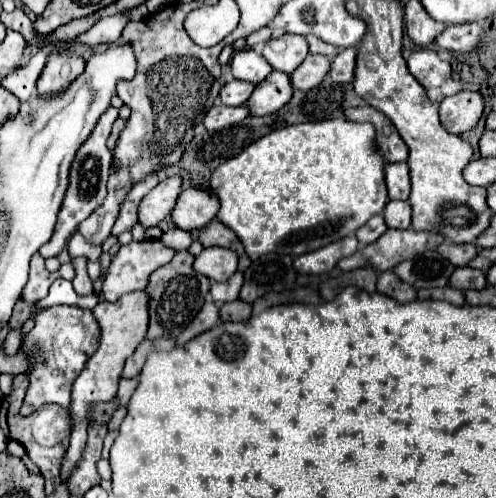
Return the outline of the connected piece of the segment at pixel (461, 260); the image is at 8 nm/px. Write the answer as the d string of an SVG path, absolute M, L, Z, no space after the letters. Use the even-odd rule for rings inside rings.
M444 242L438 246L438 254L442 254L442 258L446 258L454 266L468 266L468 262L478 254L478 248L474 244Z

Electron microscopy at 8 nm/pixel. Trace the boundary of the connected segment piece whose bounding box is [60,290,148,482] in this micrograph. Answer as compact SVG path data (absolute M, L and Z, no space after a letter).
M138 290L138 292L130 292L130 294L122 296L114 304L102 300L92 310L96 322L100 324L100 346L94 352L94 356L86 362L86 370L82 370L82 374L76 378L76 382L72 386L72 402L70 402L72 434L70 434L70 446L68 446L66 454L64 454L62 468L60 468L60 480L62 482L68 482L70 474L74 472L74 468L80 464L80 460L84 456L86 430L88 430L88 426L92 422L90 406L98 404L98 402L110 402L116 396L118 380L120 380L124 362L146 336L146 330L148 330L148 306L146 306L146 302L148 302L146 292Z

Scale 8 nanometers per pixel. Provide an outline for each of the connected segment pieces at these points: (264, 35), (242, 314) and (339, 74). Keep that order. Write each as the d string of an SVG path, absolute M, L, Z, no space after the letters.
M262 28L262 30L246 36L246 44L248 44L250 48L256 48L256 46L262 46L270 36L272 36L272 32L270 32L268 28Z
M234 300L228 304L220 306L220 320L222 322L246 322L250 318L252 306L242 302L242 300Z
M346 48L332 60L330 78L334 82L352 82L354 66L356 66L356 48Z

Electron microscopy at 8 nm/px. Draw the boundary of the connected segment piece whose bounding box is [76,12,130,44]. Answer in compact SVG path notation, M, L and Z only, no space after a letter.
M120 12L108 18L102 18L92 30L80 34L76 38L76 44L100 44L100 42L116 42L124 30L124 26L130 22L130 18Z

